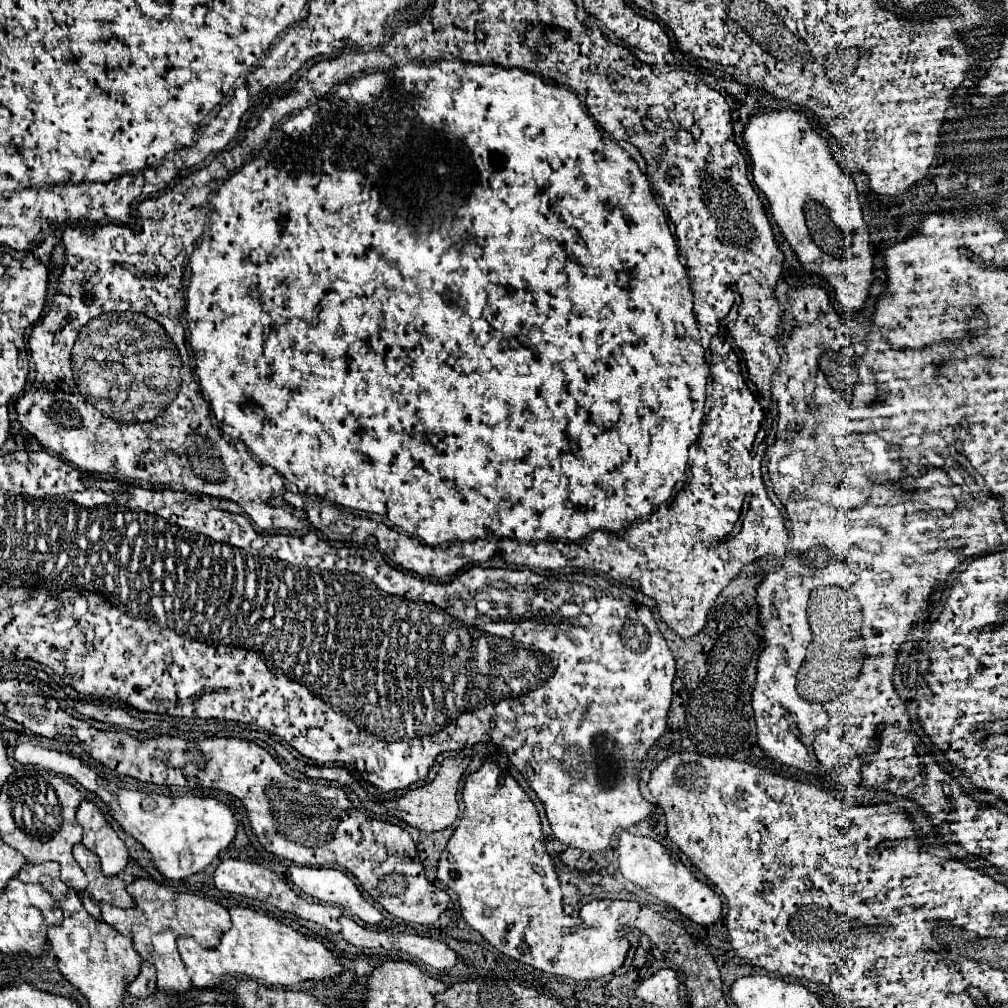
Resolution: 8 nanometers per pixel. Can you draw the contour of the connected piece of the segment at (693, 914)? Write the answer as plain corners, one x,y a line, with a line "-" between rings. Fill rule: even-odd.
623,830
619,834
617,852
619,852
619,870
627,880
645,888
649,894
661,898
663,902
667,902
669,906
673,906
675,910
685,914
689,920
693,920
701,926
709,926
719,918
719,914
721,914
719,896
713,892
713,888
709,884
701,882
695,876
695,872
689,870
673,850
661,846
653,838
631,834
631,832

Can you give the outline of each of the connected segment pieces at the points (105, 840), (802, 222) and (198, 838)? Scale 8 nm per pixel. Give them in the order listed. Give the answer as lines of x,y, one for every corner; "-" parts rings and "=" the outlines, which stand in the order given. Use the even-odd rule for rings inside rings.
83,800
77,808
77,822
83,826
83,844
101,858
101,868
105,876
119,874
127,862
129,854
125,842
107,822
105,814
93,804
=
763,106
755,108
755,112
747,118
743,128
743,142
751,156
751,172
759,190
767,196
771,204
771,214
779,224
783,236
791,244
799,262
813,274
821,274
835,290
837,300
849,308
859,310
867,300
867,290
873,282
873,252
869,230
863,220
859,194
853,182
847,178
839,162
833,158
827,138
817,134
811,126
809,118
793,108
767,110
=
137,792
137,798
129,804
129,808
129,814
113,814
113,818
127,834
137,838
151,852
155,868
169,880
181,880
207,868
237,834
235,812
215,798
169,798

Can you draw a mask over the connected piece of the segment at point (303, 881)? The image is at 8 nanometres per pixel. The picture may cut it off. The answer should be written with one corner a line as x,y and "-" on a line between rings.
291,866
289,874
297,888
303,890
307,896
313,896
327,904
343,906
367,924
379,924
383,920
381,910
367,902
355,882
337,868

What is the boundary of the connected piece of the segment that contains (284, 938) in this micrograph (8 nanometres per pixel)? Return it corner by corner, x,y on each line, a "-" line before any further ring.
233,906
229,910
231,910
233,926
229,932
225,932
225,936
221,937
219,946
205,948
199,946
191,936
177,938
179,954
187,966
187,972
191,974
193,986
211,988
211,986
219,986
219,982
227,982
229,976
245,974
245,978
265,982
267,986
289,988
301,984
303,980
311,980
311,982
331,980
335,974
343,970
337,958
311,936
303,936
291,926
285,926
253,908

